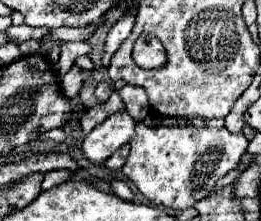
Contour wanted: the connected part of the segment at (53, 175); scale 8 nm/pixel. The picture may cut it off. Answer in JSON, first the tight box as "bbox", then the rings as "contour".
{"bbox":[42,170,70,190],"contour":[[[50,170],[44,174],[44,180],[42,180],[42,190],[48,190],[56,184],[62,184],[66,182],[70,176],[70,170]]]}

